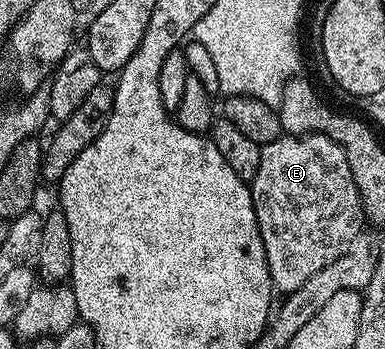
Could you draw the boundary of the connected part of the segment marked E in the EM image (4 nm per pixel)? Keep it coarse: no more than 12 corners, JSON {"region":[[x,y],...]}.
{"region":[[262,145],[251,183],[278,294],[362,236],[341,145]]}

